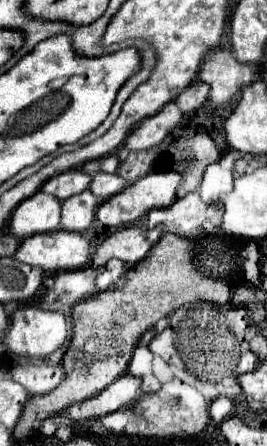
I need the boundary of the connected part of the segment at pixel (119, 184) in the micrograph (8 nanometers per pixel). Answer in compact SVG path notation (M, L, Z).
M103 171L95 173L95 175L93 175L93 181L91 181L91 185L89 185L89 189L91 189L101 201L105 201L105 199L117 195L117 193L123 191L125 187L127 187L125 179L121 179L117 173L111 175L111 173L103 173Z

